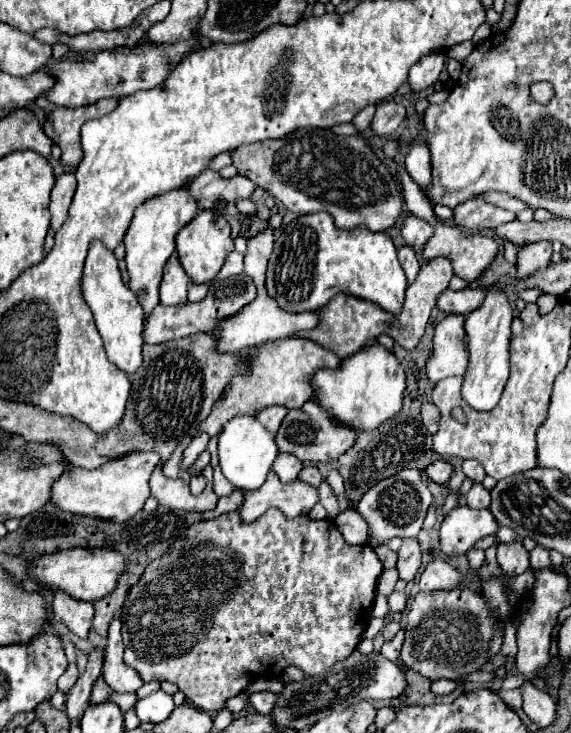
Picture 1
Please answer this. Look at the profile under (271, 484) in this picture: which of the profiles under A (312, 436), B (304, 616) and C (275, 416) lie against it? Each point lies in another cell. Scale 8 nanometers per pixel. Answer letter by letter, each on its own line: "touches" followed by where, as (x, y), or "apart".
A: apart
B: touches (268, 510)
C: apart

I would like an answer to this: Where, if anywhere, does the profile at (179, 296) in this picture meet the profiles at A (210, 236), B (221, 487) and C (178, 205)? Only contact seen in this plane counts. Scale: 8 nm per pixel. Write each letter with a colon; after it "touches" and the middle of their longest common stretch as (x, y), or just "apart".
A: touches (183, 267)
B: apart
C: touches (162, 276)

